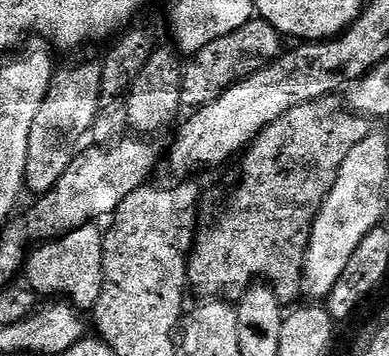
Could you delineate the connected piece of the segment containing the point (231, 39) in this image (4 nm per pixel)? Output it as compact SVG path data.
M251 18L240 30L232 30L232 34L224 34L224 38L216 38L208 42L199 52L193 53L189 57L188 63L182 69L182 103L187 109L193 110L203 108L205 104L211 104L224 89L231 88L238 80L245 76L251 76L256 70L266 67L271 60L277 60L283 51L283 37L277 32L270 23L261 18Z

